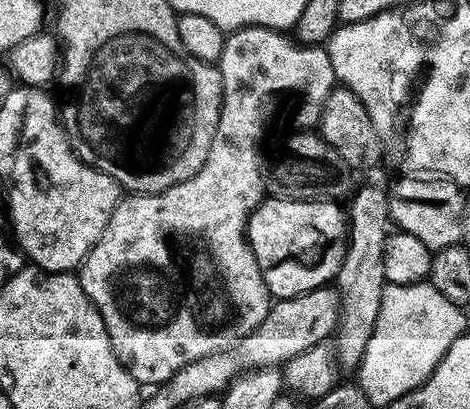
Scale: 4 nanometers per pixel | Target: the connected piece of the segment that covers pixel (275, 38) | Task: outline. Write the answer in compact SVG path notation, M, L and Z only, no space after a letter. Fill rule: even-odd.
M244 26L241 30L233 30L227 35L222 44L222 50L218 59L218 69L222 88L224 89L224 102L220 105L220 124L216 129L217 139L213 143L212 151L208 154L206 164L198 173L182 184L174 184L166 188L160 194L138 194L128 196L117 206L100 243L86 257L78 267L78 277L86 296L91 298L92 303L98 308L98 312L104 321L106 332L110 336L110 344L118 356L118 360L126 368L126 372L134 381L144 388L156 388L165 382L169 382L176 371L190 364L194 360L202 360L214 352L231 350L241 338L246 337L254 328L262 324L262 320L268 314L270 295L268 285L262 274L262 268L258 264L255 252L252 251L252 243L248 236L248 224L257 207L265 201L264 178L266 182L266 170L260 167L260 141L264 133L272 126L275 118L285 114L292 118L293 127L312 128L319 123L322 116L322 108L326 104L326 96L337 85L336 73L330 64L327 49L323 45L305 46L299 41L288 39L287 33L279 30L271 30L268 26Z

